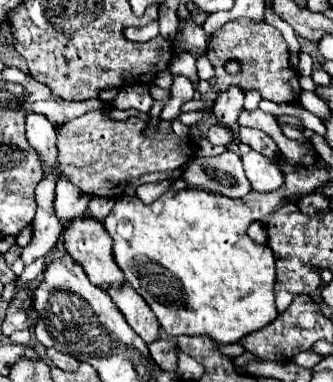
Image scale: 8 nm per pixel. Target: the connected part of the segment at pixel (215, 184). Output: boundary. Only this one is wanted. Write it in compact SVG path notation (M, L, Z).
M232 149L218 157L192 157L182 171L188 187L222 193L228 197L244 197L250 193L250 181L244 173L240 155Z

